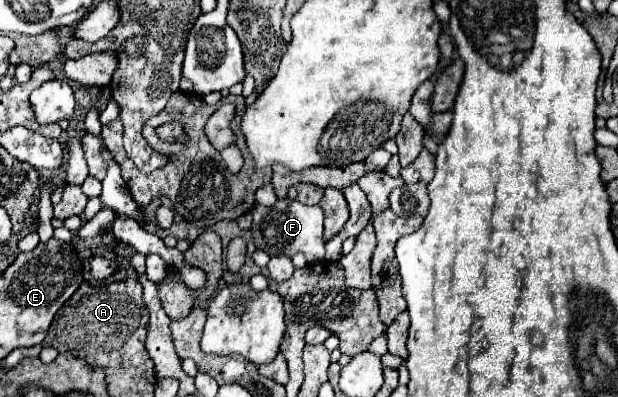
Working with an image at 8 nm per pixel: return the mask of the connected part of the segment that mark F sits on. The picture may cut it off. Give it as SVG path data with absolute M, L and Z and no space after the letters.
M278 199L276 205L272 207L272 211L264 205L254 205L252 207L252 237L254 237L254 245L256 249L266 251L268 255L286 255L292 257L294 253L304 253L308 263L316 263L316 261L324 261L324 213L320 211L320 207L308 207L302 205L298 201L292 199Z

